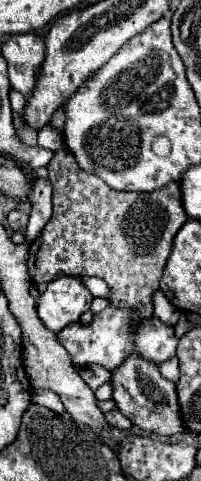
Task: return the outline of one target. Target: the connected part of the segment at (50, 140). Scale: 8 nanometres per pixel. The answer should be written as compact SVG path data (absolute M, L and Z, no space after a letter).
M49 125L49 127L45 127L45 129L39 131L37 145L45 147L45 149L51 149L51 151L59 151L63 147L63 135Z

